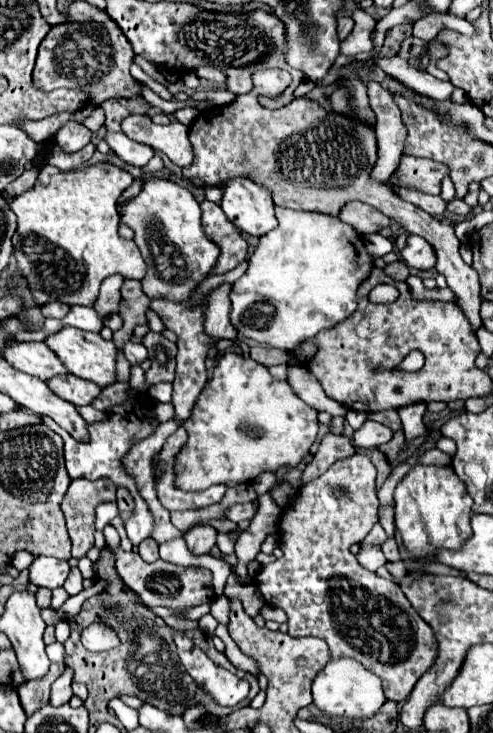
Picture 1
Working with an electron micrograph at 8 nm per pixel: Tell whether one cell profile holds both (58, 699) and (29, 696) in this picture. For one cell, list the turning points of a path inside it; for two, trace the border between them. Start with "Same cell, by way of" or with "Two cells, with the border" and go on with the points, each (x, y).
Two cells, with the border (49, 705), (50, 688), (52, 687), (52, 684), (58, 678), (60, 678), (60, 676), (65, 672), (65, 669), (67, 667)

